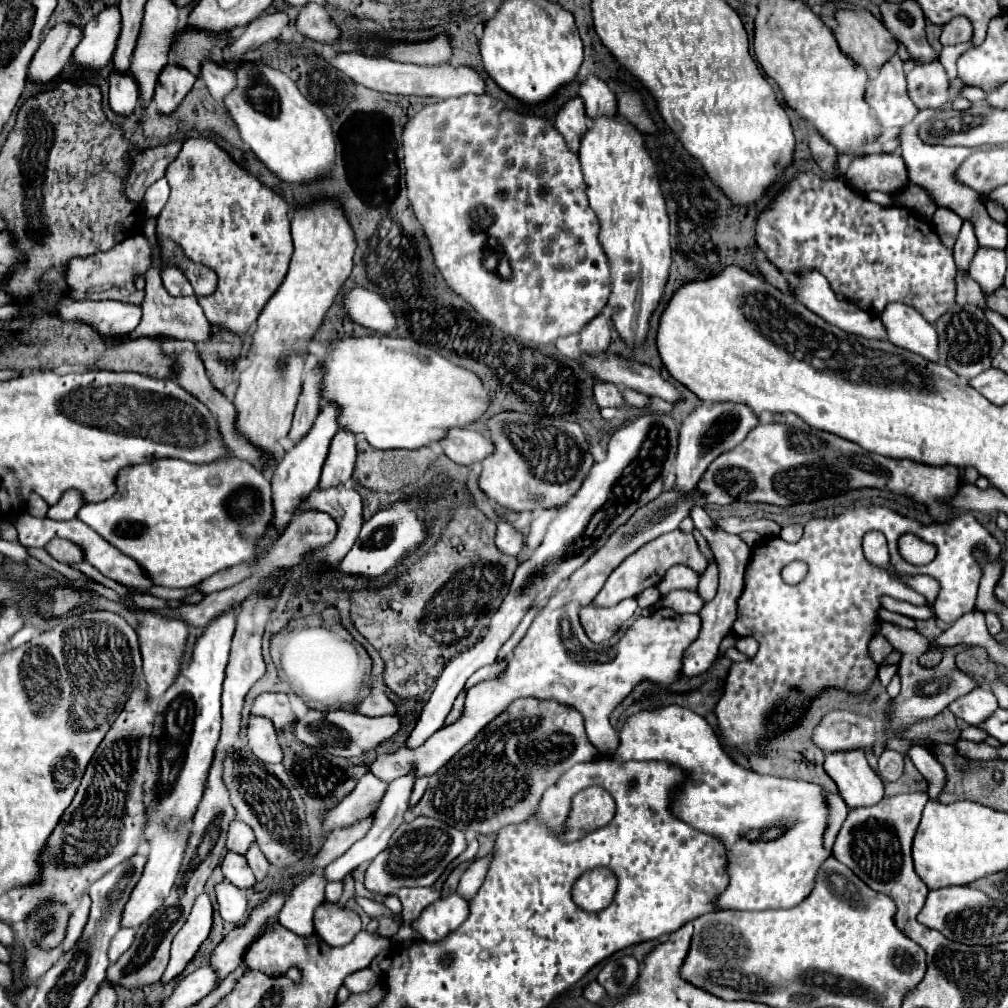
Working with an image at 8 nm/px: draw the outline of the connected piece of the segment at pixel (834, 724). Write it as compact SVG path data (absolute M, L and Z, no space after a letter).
M830 712L814 730L814 744L826 752L866 750L876 742L878 730L866 716L854 712Z

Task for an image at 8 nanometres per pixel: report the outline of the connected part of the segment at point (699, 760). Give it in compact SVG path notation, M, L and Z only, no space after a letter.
M658 706L654 710L642 710L626 718L620 730L620 746L614 752L620 762L628 760L668 760L682 766L690 776L686 788L674 798L674 814L686 824L720 838L730 852L730 886L718 898L720 908L732 910L768 910L790 908L800 904L814 888L818 868L832 850L824 848L824 830L828 826L828 802L824 788L804 780L786 780L774 776L762 776L746 770L722 752L714 728L704 716L682 706Z

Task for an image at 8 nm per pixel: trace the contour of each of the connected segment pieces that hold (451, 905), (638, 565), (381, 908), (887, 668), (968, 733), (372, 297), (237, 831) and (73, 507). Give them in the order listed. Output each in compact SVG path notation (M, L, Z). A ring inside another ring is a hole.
M456 894L442 896L436 904L428 906L414 928L424 936L426 942L440 942L444 936L454 932L468 916L468 902Z
M674 530L670 534L664 534L648 544L644 544L640 550L636 550L632 556L628 556L606 580L604 588L600 590L600 594L596 596L594 600L594 606L598 608L610 608L610 606L616 606L620 600L624 598L630 598L630 596L638 596L642 590L650 588L650 586L656 586L666 570L674 564L686 564L690 566L694 572L704 572L706 570L706 558L702 556L702 552L698 550L698 544L694 540L692 534L686 534L682 530Z
M354 896L354 898L356 898L357 903L363 908L363 910L373 917L392 916L392 912L390 912L382 902L360 896Z
M882 665L878 669L878 679L886 687L897 671L898 665Z
M968 726L966 730L962 730L960 738L962 738L962 740L972 740L972 742L984 742L984 740L988 738L988 734L982 732L982 730L976 728L976 726Z
M354 288L354 292L350 292L344 298L344 308L350 320L366 328L372 328L374 332L388 334L396 326L392 310L382 308L382 298L376 292L370 292L366 288Z
M236 820L230 824L230 832L228 832L228 842L226 842L226 848L230 852L236 852L236 854L246 854L250 844L254 842L254 832L250 826L246 826L244 822Z
M66 490L60 500L48 508L46 516L52 520L70 520L78 514L78 508L84 506L84 496L80 490Z

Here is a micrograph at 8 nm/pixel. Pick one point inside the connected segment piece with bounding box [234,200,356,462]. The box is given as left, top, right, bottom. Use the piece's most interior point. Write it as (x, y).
(324, 242)

